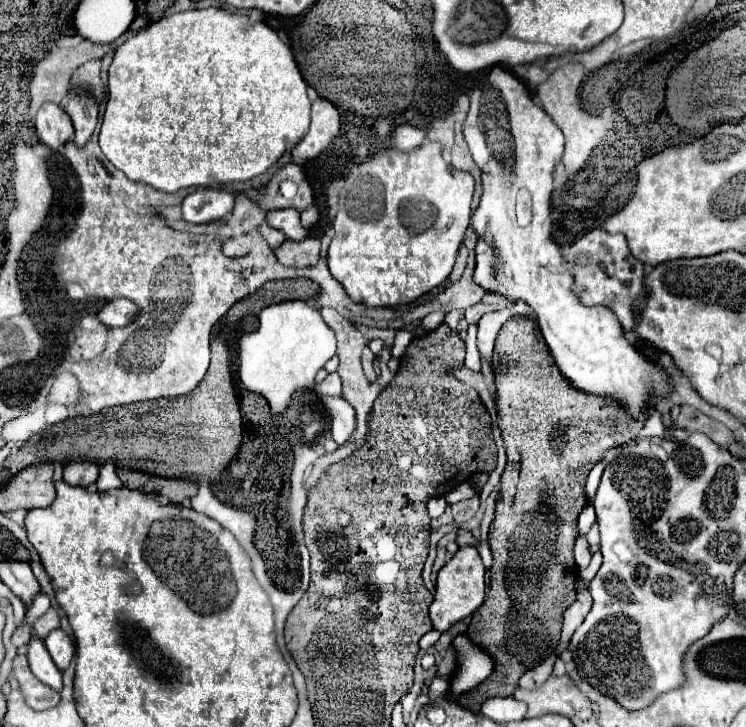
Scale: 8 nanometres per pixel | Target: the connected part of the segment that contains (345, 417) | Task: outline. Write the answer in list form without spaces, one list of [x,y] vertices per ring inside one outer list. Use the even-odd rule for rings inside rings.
[[[323,397],[323,405],[331,415],[331,435],[341,445],[355,429],[355,411],[343,397]]]

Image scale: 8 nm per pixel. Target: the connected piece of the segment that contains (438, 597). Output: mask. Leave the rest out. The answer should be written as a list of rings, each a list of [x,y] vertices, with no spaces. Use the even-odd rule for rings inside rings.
[[[461,547],[453,559],[449,559],[437,573],[437,585],[433,603],[429,607],[429,617],[435,631],[449,631],[457,621],[475,613],[485,599],[485,567],[475,547]]]

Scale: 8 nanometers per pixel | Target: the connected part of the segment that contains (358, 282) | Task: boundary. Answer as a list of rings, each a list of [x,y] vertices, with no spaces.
[[[425,143],[421,147],[417,147],[411,153],[401,153],[395,149],[387,149],[381,155],[371,157],[369,161],[353,167],[347,177],[345,177],[345,189],[343,195],[339,199],[339,211],[337,217],[333,221],[335,227],[335,237],[329,243],[327,249],[327,261],[329,261],[329,271],[331,275],[343,285],[345,293],[355,301],[355,303],[363,303],[369,307],[393,307],[393,305],[405,305],[405,303],[413,303],[415,299],[419,299],[421,295],[429,293],[431,289],[439,287],[443,281],[447,281],[447,277],[451,275],[453,263],[455,263],[455,255],[457,249],[465,237],[465,229],[469,225],[471,219],[471,199],[473,199],[473,189],[475,189],[475,181],[469,173],[463,171],[455,171],[451,169],[451,165],[441,157],[441,147],[439,143]]]

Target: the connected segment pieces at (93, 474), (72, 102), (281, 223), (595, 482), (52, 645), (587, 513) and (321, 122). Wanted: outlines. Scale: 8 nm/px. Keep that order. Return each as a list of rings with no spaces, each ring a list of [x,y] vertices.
[[[75,461],[75,463],[67,463],[65,465],[65,473],[63,479],[69,485],[77,485],[77,487],[87,487],[91,483],[97,481],[99,475],[99,467],[95,463],[85,463],[85,461]]]
[[[71,91],[67,103],[67,115],[71,117],[75,127],[73,143],[77,147],[85,147],[97,125],[97,105],[91,99],[85,99],[81,93]]]
[[[281,209],[281,211],[267,211],[267,217],[271,227],[283,231],[287,239],[291,241],[301,241],[307,237],[307,231],[299,225],[299,213],[291,209]]]
[[[599,461],[599,463],[591,469],[591,473],[589,473],[589,479],[587,479],[587,485],[585,485],[585,491],[587,491],[587,497],[589,497],[589,499],[593,499],[597,487],[599,487],[599,481],[601,481],[603,469],[605,469],[605,463]]]
[[[53,629],[45,639],[45,647],[51,653],[55,665],[61,671],[65,671],[75,655],[75,647],[73,647],[73,641],[69,639],[69,635],[63,629]]]
[[[587,503],[585,509],[583,509],[581,515],[579,515],[579,523],[577,523],[577,527],[579,527],[579,535],[587,535],[593,523],[595,523],[595,509],[593,509],[591,503]]]
[[[321,97],[317,101],[313,101],[309,133],[303,137],[303,141],[299,141],[293,147],[291,161],[297,165],[303,165],[305,161],[323,153],[327,149],[327,145],[339,133],[339,127],[341,127],[341,117],[339,117],[337,107]]]

